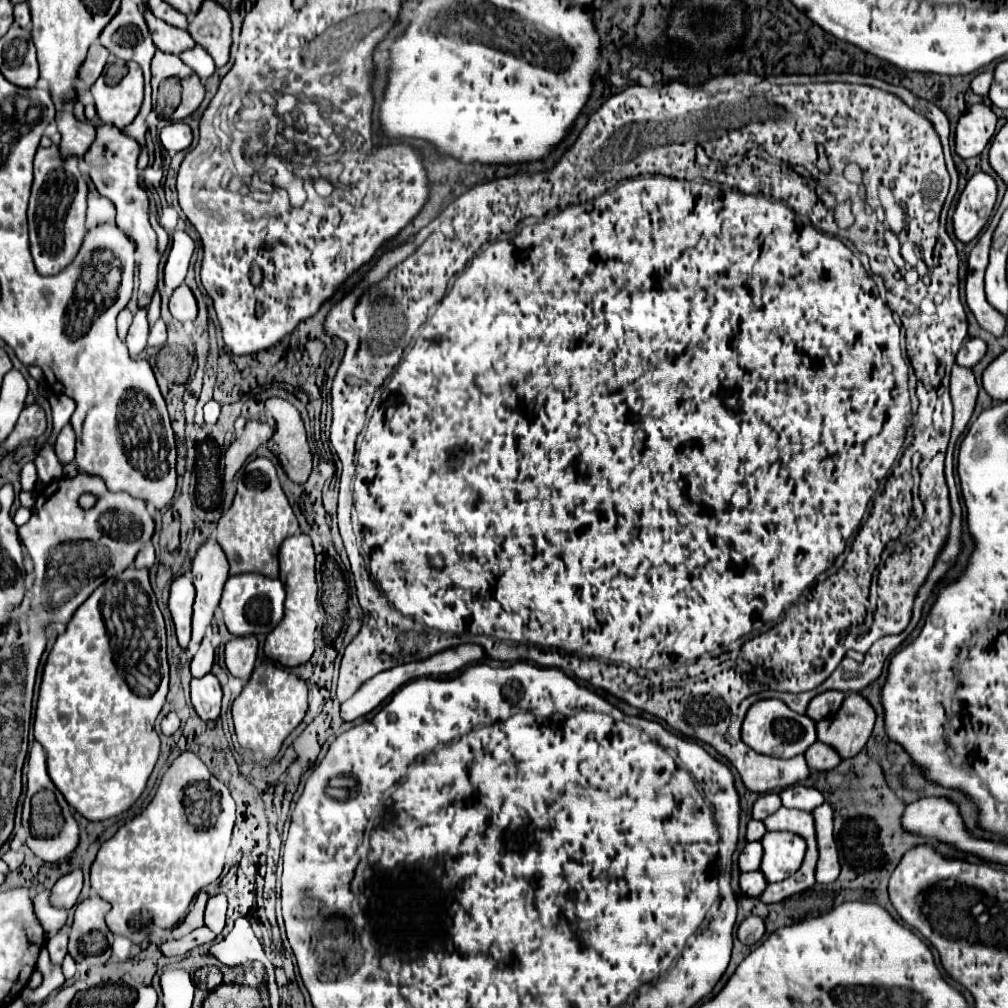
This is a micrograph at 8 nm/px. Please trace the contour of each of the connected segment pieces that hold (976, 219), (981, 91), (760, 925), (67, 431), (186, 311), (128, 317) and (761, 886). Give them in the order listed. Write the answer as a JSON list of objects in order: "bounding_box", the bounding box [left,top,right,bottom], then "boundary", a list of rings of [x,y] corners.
[{"bounding_box":[953,171,997,243],"boundary":[[[977,171],[963,189],[955,215],[953,215],[953,227],[959,241],[969,243],[977,233],[983,229],[983,225],[989,221],[993,207],[997,199],[997,183],[995,179],[985,173]]]},{"bounding_box":[971,71,993,95],"boundary":[[[983,71],[979,73],[973,81],[971,81],[971,89],[977,93],[977,95],[987,95],[989,93],[989,87],[993,83],[993,73],[991,71]]]},{"bounding_box":[737,915,765,945],"boundary":[[[755,915],[747,917],[747,919],[739,925],[739,929],[737,929],[737,937],[739,937],[739,941],[745,943],[745,945],[757,943],[757,941],[763,937],[763,933],[765,933],[765,923],[763,923],[761,917],[755,917]]]},{"bounding_box":[55,423,75,463],"boundary":[[[67,423],[59,435],[57,435],[57,441],[55,441],[55,453],[57,457],[61,459],[61,463],[71,463],[73,457],[75,457],[75,431],[71,427],[71,423]]]},{"bounding_box":[169,285,197,323],"boundary":[[[181,285],[179,289],[175,289],[175,293],[171,295],[171,301],[169,301],[169,311],[181,323],[197,319],[197,301],[187,285]]]},{"bounding_box":[117,309,133,341],"boundary":[[[125,309],[123,313],[119,313],[117,317],[117,333],[119,333],[119,339],[121,339],[121,341],[125,341],[127,331],[129,331],[129,327],[131,327],[132,321],[133,315],[131,315],[129,309]]]},{"bounding_box":[741,871,767,897],"boundary":[[[749,871],[741,873],[741,889],[749,897],[759,897],[767,887],[767,879],[761,871]]]}]

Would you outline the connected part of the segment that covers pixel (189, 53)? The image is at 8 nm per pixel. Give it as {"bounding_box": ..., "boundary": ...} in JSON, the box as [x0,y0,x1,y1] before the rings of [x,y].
{"bounding_box":[179,45,215,81],"boundary":[[[195,45],[193,49],[187,49],[179,55],[197,75],[201,81],[205,81],[213,71],[215,71],[215,61],[213,57],[207,55],[207,51],[201,45]]]}

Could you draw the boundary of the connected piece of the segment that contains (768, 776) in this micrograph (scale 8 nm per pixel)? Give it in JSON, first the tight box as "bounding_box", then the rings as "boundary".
{"bounding_box":[713,745,811,793],"boundary":[[[713,745],[717,753],[725,755],[739,771],[747,789],[767,793],[773,789],[785,789],[811,775],[811,769],[803,755],[791,759],[779,759],[759,755],[747,745]]]}

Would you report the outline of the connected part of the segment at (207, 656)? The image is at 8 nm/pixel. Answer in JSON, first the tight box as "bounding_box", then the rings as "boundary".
{"bounding_box":[191,639,215,677],"boundary":[[[205,639],[197,651],[197,655],[191,661],[191,673],[193,677],[203,677],[207,673],[211,673],[213,667],[213,659],[215,659],[215,649],[211,647],[209,639]]]}

